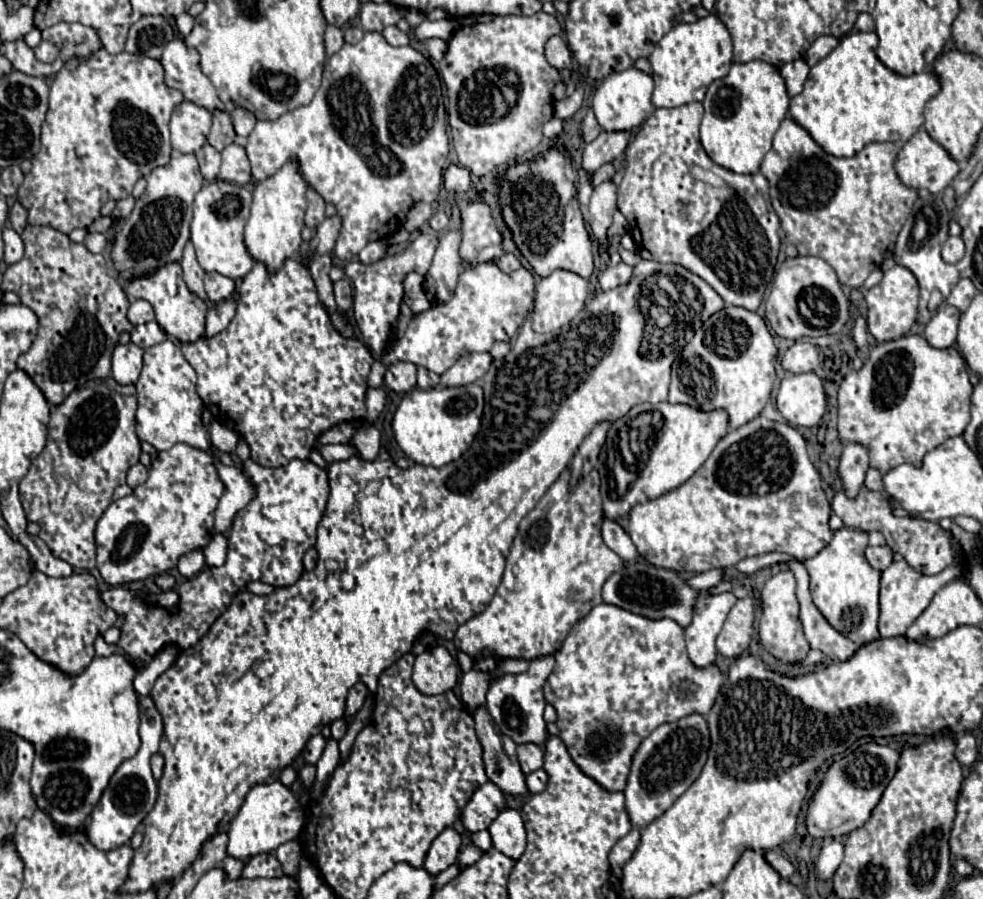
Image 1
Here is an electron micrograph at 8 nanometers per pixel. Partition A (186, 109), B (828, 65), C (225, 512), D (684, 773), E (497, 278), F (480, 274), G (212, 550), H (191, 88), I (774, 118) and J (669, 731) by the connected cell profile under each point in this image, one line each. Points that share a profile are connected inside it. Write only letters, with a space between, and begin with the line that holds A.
A
B
C
D J
E F
G
H
I

